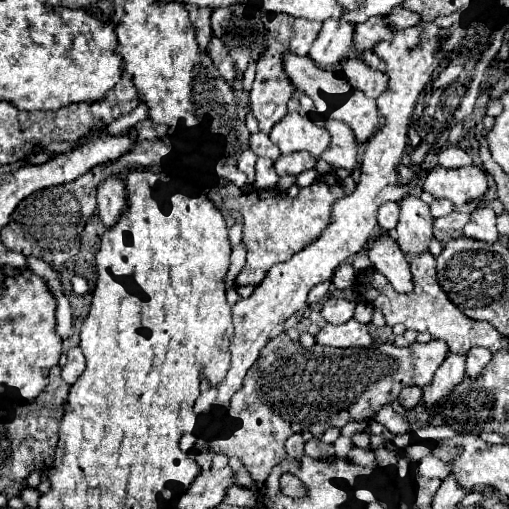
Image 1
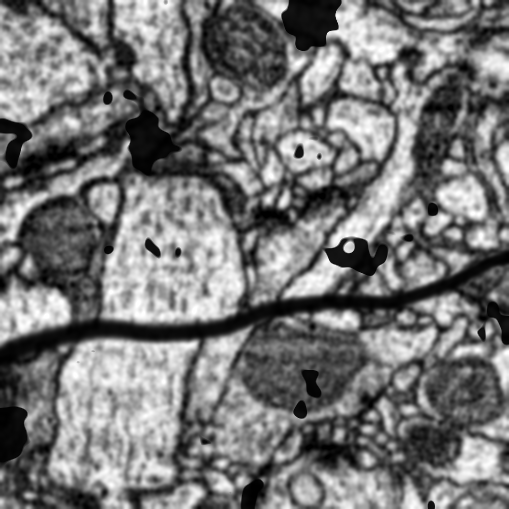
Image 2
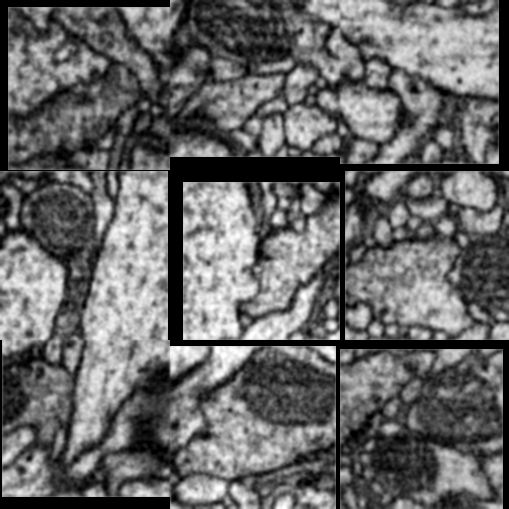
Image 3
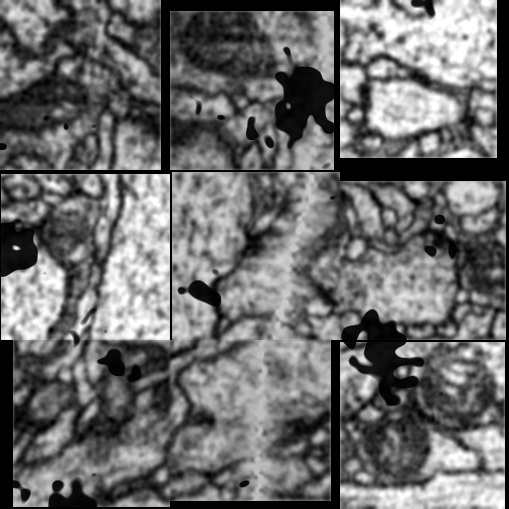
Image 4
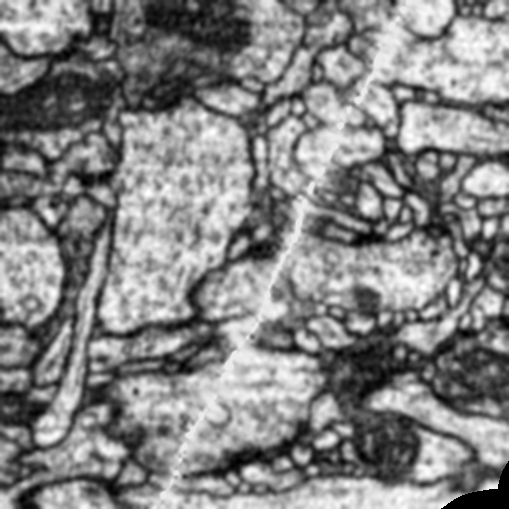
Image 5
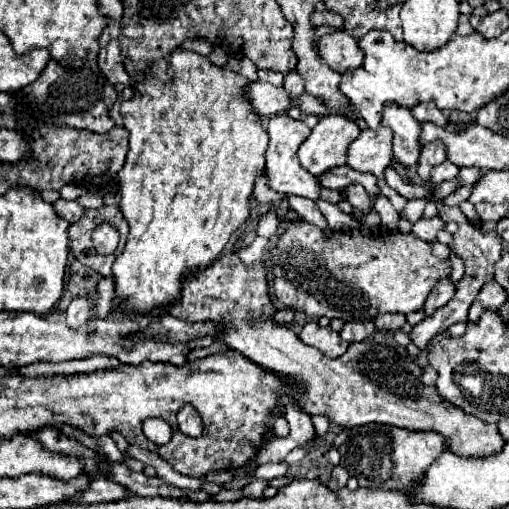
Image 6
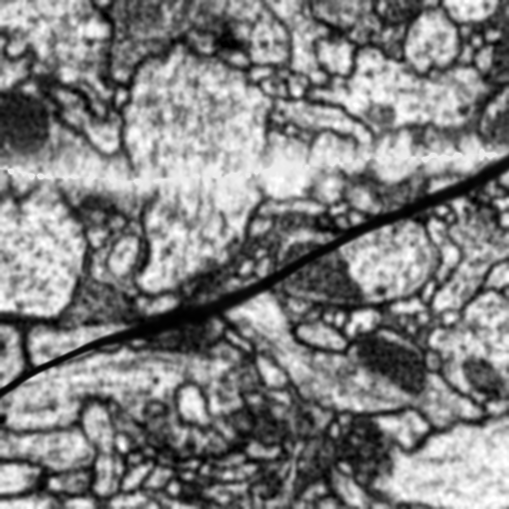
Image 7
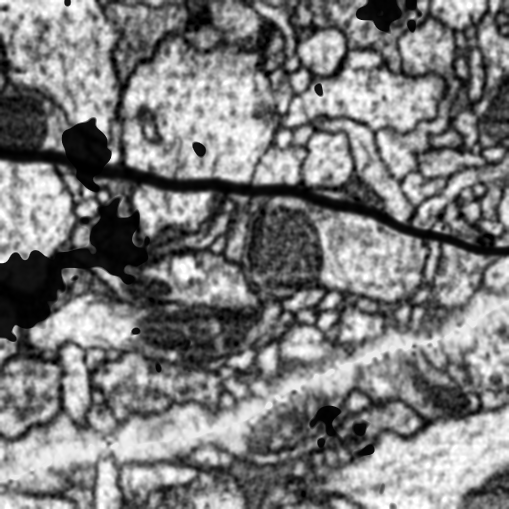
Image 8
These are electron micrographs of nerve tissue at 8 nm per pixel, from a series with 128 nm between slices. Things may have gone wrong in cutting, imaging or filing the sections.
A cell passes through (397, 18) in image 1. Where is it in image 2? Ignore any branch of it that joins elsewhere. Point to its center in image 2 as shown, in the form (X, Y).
(445, 25)

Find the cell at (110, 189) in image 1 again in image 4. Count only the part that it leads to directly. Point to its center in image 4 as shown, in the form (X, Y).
(52, 180)

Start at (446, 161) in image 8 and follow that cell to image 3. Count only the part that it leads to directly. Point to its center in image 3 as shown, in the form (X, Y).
(243, 16)

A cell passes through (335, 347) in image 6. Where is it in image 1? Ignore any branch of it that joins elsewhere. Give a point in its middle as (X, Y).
(353, 334)

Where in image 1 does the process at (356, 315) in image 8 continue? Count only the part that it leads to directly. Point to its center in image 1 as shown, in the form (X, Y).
(336, 311)

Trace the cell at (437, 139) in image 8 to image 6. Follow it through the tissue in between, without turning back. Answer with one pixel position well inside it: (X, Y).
(424, 112)

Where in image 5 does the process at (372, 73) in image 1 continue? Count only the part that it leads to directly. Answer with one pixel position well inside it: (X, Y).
(340, 66)

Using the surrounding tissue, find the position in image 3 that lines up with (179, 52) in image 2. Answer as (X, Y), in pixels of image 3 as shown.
(177, 30)

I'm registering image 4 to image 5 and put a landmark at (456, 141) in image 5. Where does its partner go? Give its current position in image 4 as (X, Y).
(441, 128)

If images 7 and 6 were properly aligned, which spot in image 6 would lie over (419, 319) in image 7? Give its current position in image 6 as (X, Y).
(416, 330)

